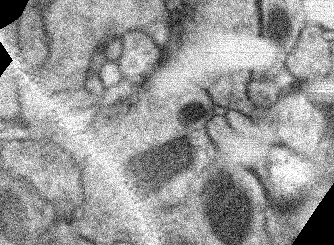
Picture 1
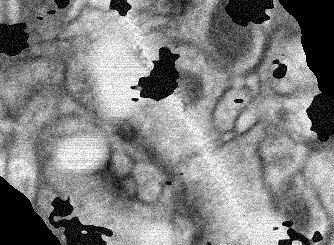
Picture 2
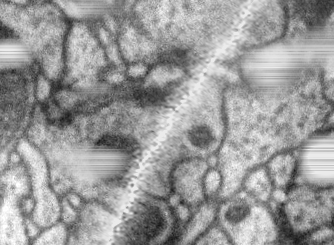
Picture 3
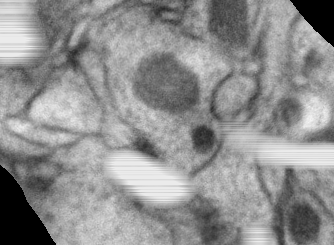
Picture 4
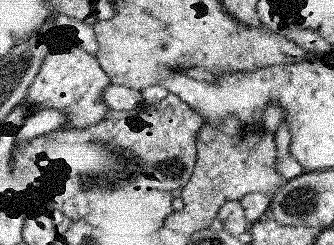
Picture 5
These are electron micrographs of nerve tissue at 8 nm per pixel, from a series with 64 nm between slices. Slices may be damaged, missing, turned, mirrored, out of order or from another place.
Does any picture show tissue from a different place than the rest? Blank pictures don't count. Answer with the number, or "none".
none

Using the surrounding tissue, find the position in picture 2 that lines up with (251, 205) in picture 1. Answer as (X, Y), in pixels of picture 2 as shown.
(250, 35)

